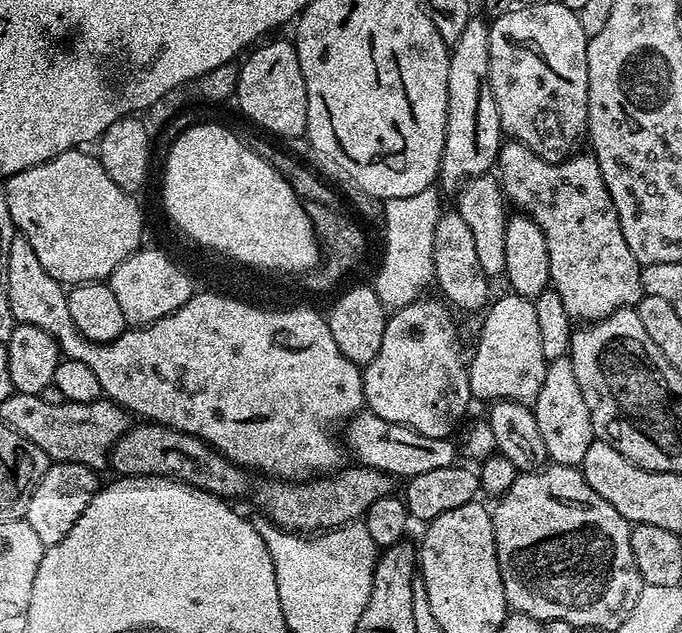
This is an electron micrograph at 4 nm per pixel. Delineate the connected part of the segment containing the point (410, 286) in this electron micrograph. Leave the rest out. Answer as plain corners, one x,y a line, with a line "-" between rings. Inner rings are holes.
435,187
422,190
422,194
410,194
410,198
394,198
383,201
384,208
384,257
376,272
374,287
378,302
389,313
410,306
421,299
429,287
433,287
434,274
434,230
440,221
441,193

